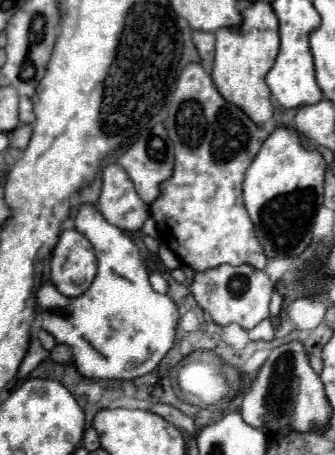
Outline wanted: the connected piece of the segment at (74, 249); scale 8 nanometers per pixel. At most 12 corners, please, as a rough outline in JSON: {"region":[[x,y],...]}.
{"region":[[70,229],[52,249],[50,279],[68,297],[96,275],[90,241]]}

